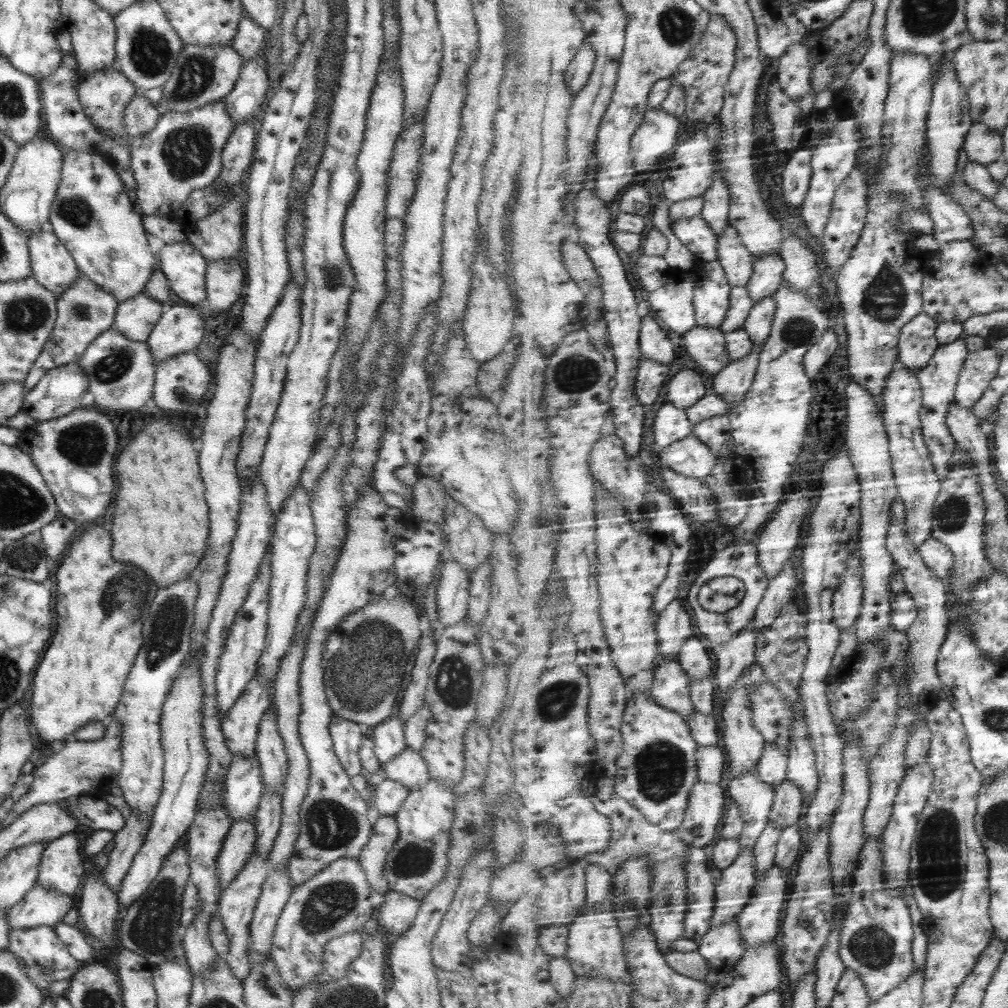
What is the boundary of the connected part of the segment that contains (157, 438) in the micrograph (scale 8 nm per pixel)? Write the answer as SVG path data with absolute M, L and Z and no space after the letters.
M168 420L148 422L124 448L116 462L118 494L112 516L112 556L120 562L132 562L146 570L158 586L166 587L190 576L204 557L209 537L209 506L204 500L204 484L198 470L198 454L192 446L188 430Z

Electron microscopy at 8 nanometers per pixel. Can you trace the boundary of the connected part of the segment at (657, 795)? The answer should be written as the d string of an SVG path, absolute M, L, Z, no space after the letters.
M652 690L631 695L622 728L624 752L618 758L620 772L616 790L640 808L651 824L675 832L686 820L694 786L701 781L698 762L700 744L682 714L662 706Z

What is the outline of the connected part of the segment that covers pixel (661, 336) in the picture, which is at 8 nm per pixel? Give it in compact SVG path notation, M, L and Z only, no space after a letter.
M653 313L644 317L641 347L645 358L671 365L676 360L676 342L676 337L666 333Z

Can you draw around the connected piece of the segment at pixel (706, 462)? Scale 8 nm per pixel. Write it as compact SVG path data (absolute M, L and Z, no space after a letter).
M695 434L659 453L661 466L703 481L708 480L720 464L708 443L698 439Z

